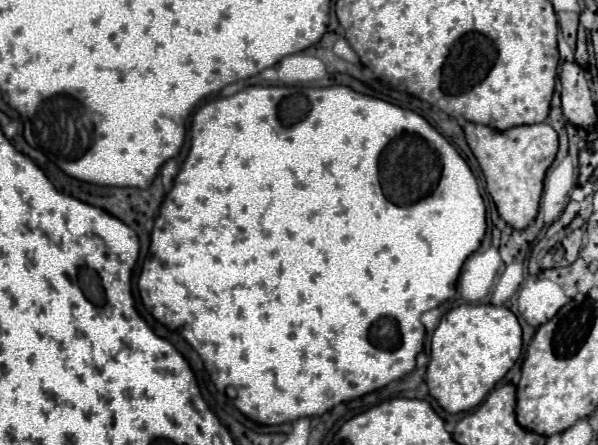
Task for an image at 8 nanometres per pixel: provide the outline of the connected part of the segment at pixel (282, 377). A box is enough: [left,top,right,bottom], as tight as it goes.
[138,85,486,425]

